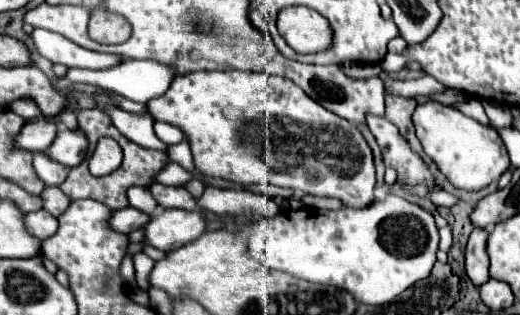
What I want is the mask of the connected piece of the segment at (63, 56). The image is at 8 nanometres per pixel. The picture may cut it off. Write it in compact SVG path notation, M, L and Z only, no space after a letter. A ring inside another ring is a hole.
M34 29L32 39L34 39L34 47L40 55L50 59L52 63L64 63L68 67L110 69L124 61L124 57L120 57L120 55L96 53L96 51L88 51L84 47L78 47L76 43L68 41L66 37L46 31L46 29Z

